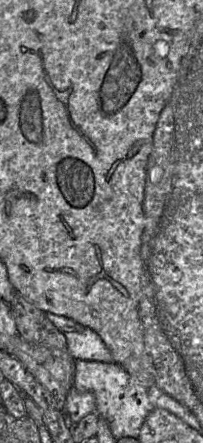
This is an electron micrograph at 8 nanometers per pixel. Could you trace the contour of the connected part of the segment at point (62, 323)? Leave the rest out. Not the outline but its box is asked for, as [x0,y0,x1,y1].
[45,313,115,362]

